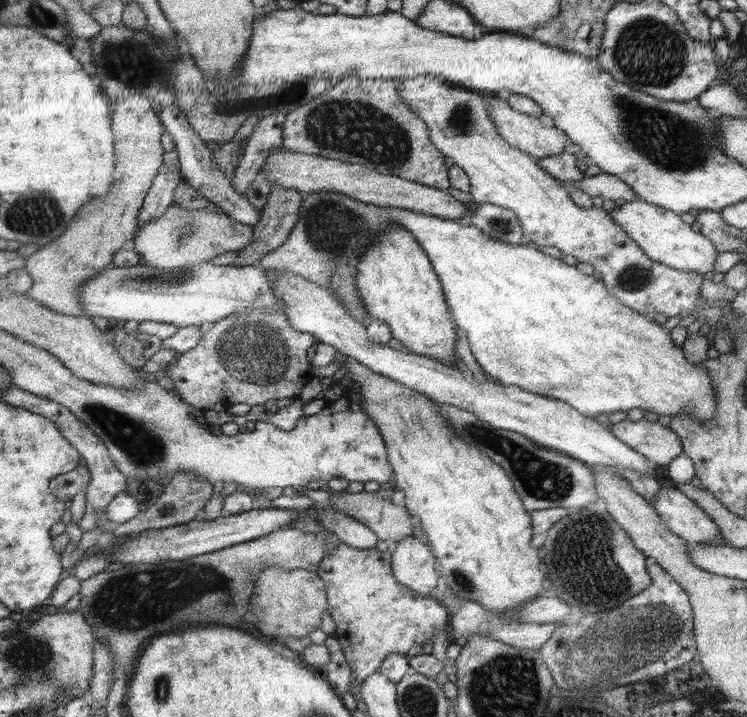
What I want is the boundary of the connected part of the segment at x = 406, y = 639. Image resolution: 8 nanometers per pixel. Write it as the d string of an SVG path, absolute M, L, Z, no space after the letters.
M337 544L322 556L318 564L318 576L324 581L326 589L326 612L333 618L335 631L333 638L340 645L345 663L354 675L353 698L360 700L359 687L367 676L374 675L388 655L403 655L407 658L422 654L423 643L433 639L433 635L443 631L448 625L449 614L446 607L434 598L413 592L394 579L391 547L379 551L375 547L366 549L351 548L350 545Z

